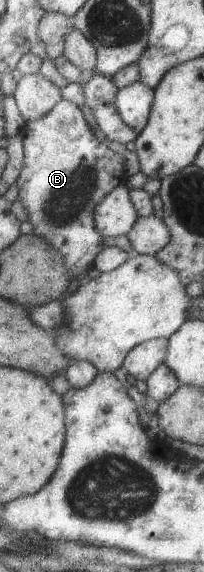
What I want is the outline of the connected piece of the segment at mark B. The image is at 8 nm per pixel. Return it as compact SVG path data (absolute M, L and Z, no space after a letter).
M61 100L47 116L29 122L23 128L24 165L17 180L19 200L28 212L28 221L33 227L33 235L45 238L63 256L65 266L72 279L79 277L85 269L93 267L97 256L106 247L105 236L101 236L95 225L97 206L127 179L125 158L109 148L107 142L100 142L89 128L83 110L69 100Z

